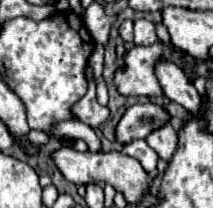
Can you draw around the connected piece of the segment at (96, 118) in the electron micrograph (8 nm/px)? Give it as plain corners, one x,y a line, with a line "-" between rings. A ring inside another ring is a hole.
86,65
86,79
88,79
88,93
72,107
72,113
86,125
90,127
100,127
108,115
110,115
110,109
108,107
102,107
98,105
96,101
96,83
94,83
94,71
90,65

